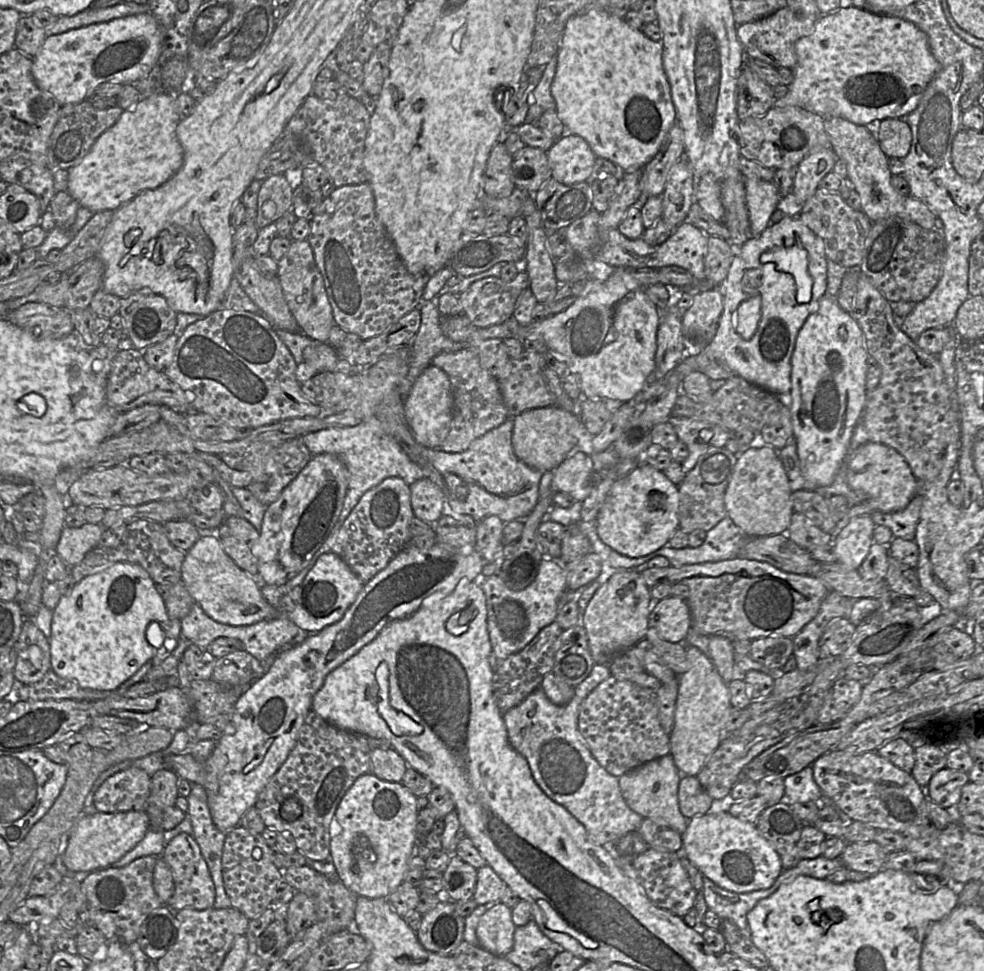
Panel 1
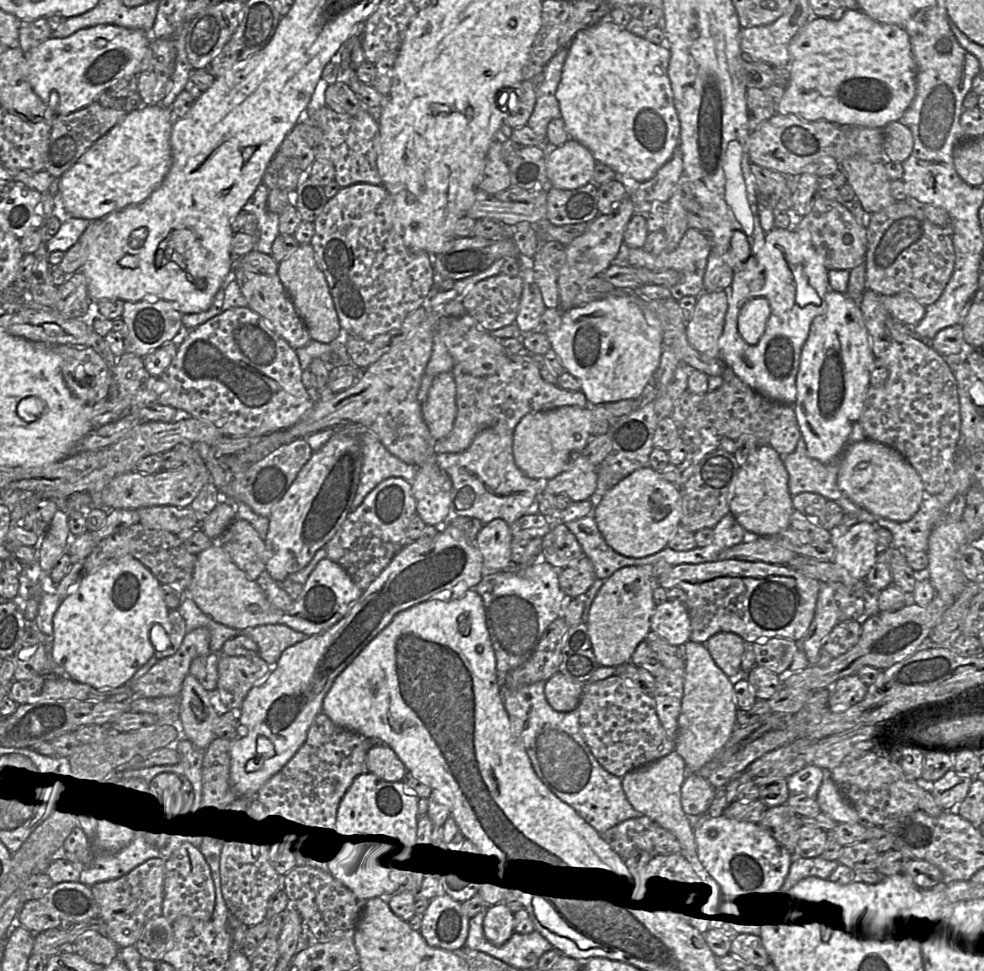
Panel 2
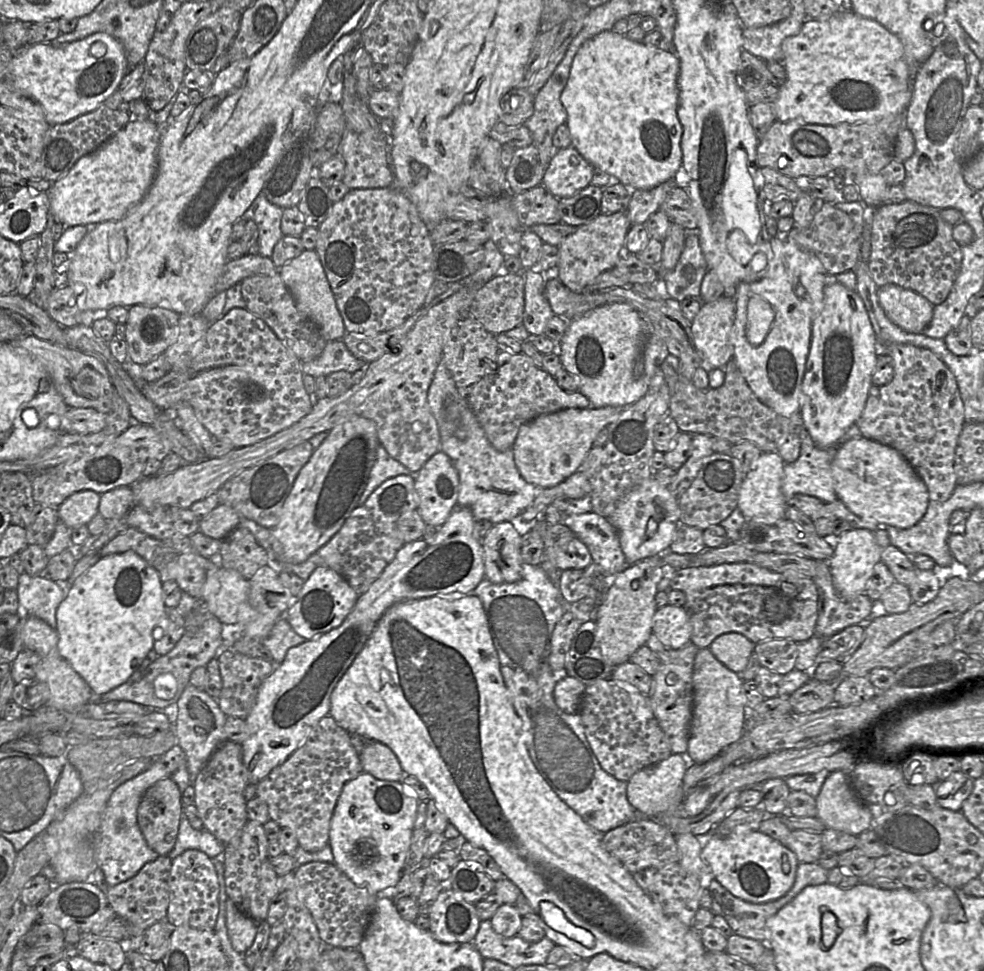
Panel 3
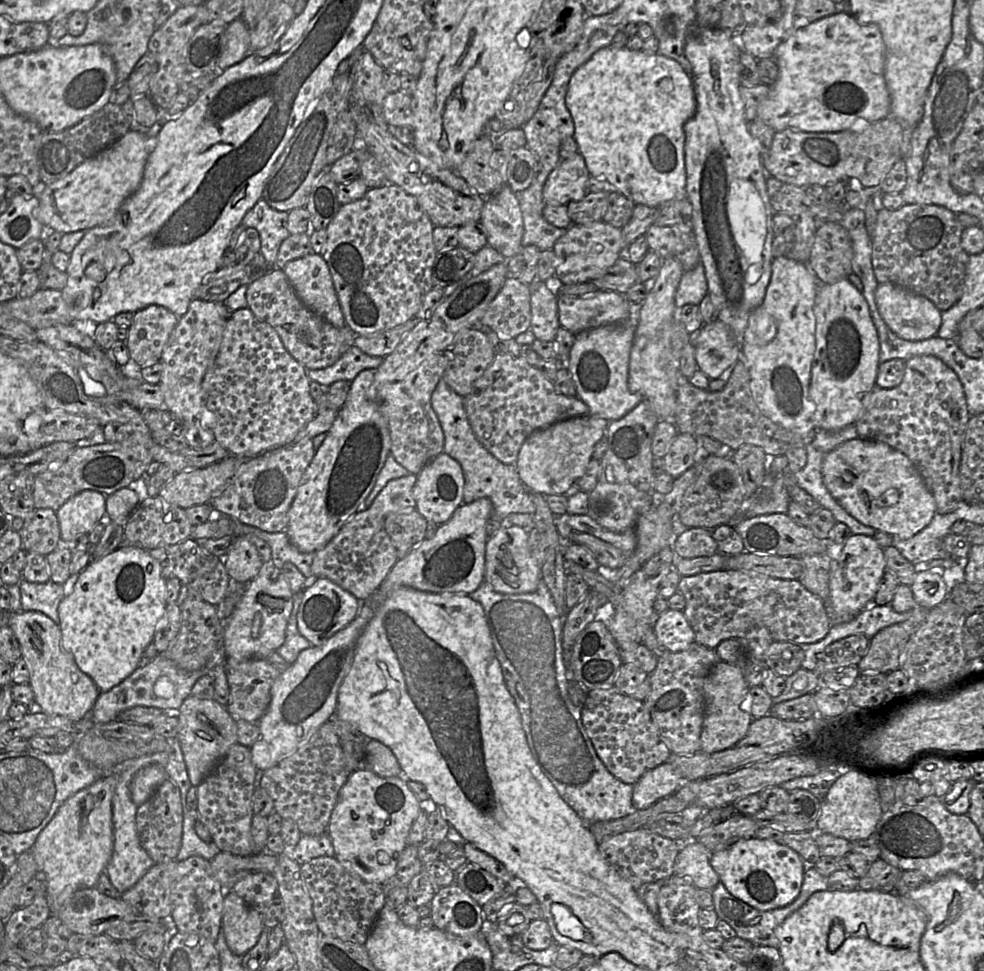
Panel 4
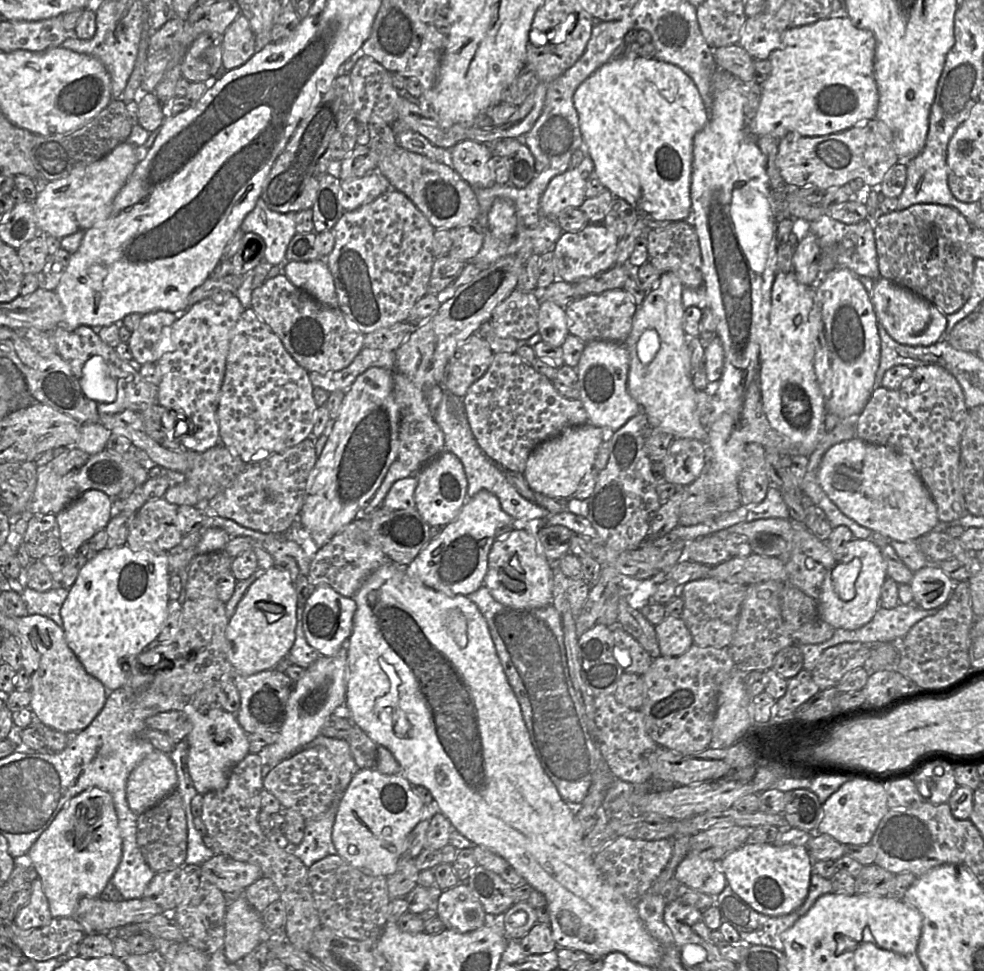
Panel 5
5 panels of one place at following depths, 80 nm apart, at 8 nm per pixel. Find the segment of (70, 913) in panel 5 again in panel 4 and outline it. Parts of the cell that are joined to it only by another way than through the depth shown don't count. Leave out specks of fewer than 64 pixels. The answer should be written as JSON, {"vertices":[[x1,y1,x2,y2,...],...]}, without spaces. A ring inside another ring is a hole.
{"vertices":[[111,773,71,796,59,807,29,849,38,871,43,871,46,876,46,899,51,915,57,913,75,891,95,887,99,876,105,873,113,853,112,796,117,782,117,773]]}

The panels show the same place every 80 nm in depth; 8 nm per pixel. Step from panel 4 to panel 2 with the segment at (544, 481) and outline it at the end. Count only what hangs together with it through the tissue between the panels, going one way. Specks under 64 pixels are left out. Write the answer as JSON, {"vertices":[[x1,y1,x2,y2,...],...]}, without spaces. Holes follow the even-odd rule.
{"vertices":[[648,384,642,394,633,399,602,403,594,406,586,406,585,408,562,406,551,410,528,413,520,420,513,431,513,455,515,464,530,478,549,480,563,472,567,468,570,459,584,450,589,440,592,439,591,432,598,422,607,420,610,422,611,428,612,423,618,418,642,408,654,400,656,396,657,389,655,386]]}

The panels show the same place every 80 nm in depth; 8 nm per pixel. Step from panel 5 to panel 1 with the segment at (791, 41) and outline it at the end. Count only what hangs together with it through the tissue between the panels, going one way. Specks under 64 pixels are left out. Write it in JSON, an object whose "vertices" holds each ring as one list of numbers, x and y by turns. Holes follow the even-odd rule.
{"vertices":[[853,6,821,15,812,33,795,42,794,51,793,81,787,86,786,95,778,99,778,105,797,106,824,120,838,117,860,126,879,125,885,119,904,119,917,108,928,84,940,70,927,35,915,24]]}

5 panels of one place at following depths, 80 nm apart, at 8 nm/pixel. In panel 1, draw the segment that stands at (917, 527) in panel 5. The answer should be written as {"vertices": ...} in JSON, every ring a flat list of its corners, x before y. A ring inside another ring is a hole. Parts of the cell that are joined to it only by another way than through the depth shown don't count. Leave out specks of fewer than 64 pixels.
{"vertices":[[866,442,851,455,846,467,846,482,872,509,893,513,904,509,918,493,918,480,905,459,892,447]]}

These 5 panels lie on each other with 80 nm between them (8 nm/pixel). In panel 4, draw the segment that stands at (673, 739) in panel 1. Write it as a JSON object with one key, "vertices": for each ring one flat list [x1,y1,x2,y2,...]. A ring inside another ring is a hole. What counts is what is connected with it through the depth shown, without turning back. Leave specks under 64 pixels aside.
{"vertices":[[719,661,711,668,703,686,705,710,701,731,702,752,714,753,725,750,746,735,754,719,750,710,749,688,740,667]]}

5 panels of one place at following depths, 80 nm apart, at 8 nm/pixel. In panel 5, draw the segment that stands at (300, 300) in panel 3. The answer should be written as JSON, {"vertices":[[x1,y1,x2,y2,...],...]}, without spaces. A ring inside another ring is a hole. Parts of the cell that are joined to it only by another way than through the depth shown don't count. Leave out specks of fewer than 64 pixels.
{"vertices":[[324,259,288,262,282,267,282,273,293,285,320,303,331,308,339,308,333,277]]}

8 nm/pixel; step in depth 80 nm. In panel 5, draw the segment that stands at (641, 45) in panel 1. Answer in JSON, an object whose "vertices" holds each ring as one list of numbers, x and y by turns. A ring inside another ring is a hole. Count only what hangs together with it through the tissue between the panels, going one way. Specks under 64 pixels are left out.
{"vertices":[[622,56,618,59,610,59,586,78,575,90,573,103,579,117,580,131,583,137,584,147,594,163,594,176,608,189,614,197,619,197,632,205,638,213,650,214,657,220,684,221,691,215,691,174,693,162,693,138,708,122,709,110,700,96,700,93,692,79,678,66,658,60,657,58,644,58,637,56,628,58]]}

